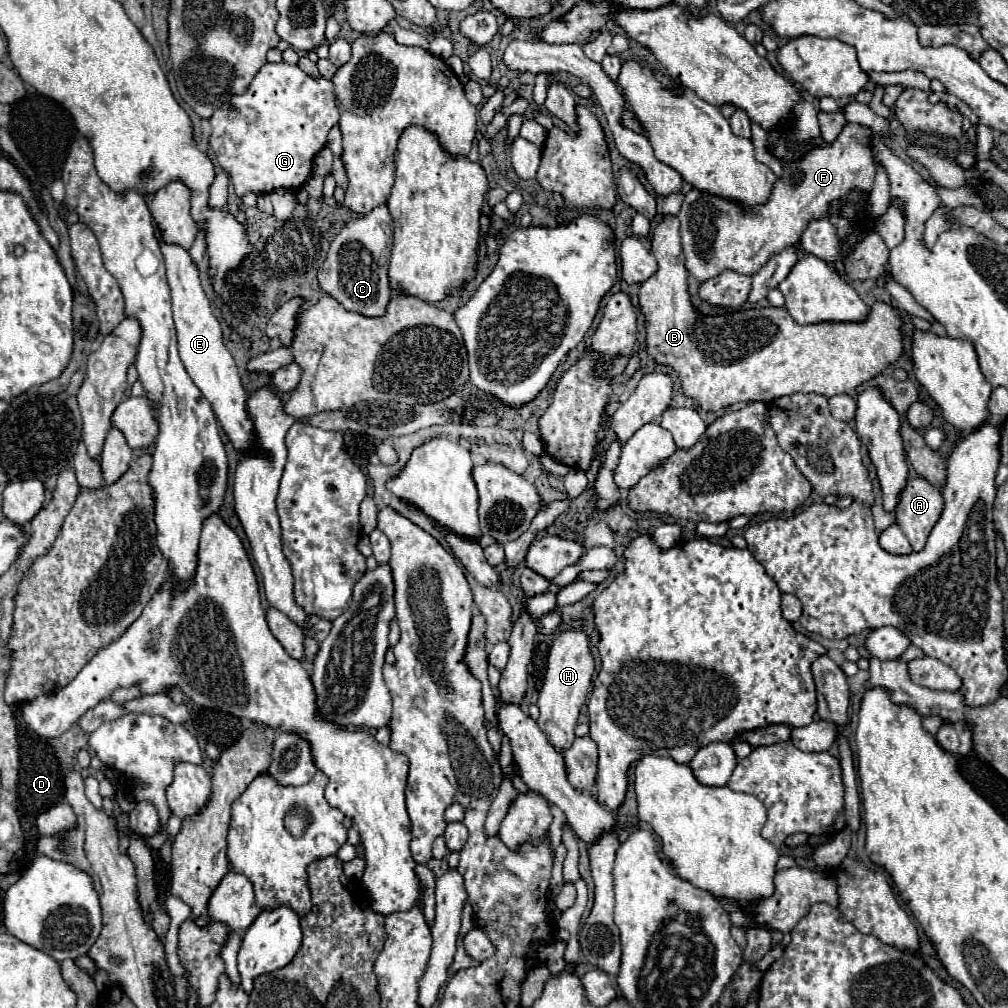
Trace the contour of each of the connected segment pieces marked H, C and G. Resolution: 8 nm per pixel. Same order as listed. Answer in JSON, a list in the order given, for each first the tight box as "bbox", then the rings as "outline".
[{"bbox":[539,626,595,752],"outline":[[[575,626],[573,630],[567,630],[559,634],[549,650],[549,660],[547,660],[547,674],[543,680],[543,688],[539,692],[539,728],[545,732],[547,740],[551,746],[555,746],[557,752],[563,752],[571,746],[575,740],[575,726],[579,718],[579,710],[587,698],[591,678],[593,678],[595,662],[589,654],[589,638]]]},{"bbox":[317,206,393,318],"outline":[[[379,206],[371,214],[347,222],[331,242],[329,254],[323,266],[319,268],[317,280],[321,290],[333,296],[349,312],[357,312],[367,318],[385,316],[391,300],[391,288],[387,280],[391,246],[393,246],[393,228],[387,206]]]},{"bbox":[209,62,339,196],"outline":[[[285,62],[265,64],[253,78],[245,94],[233,96],[211,116],[211,138],[209,144],[217,156],[221,168],[231,176],[235,194],[243,196],[247,192],[265,194],[275,188],[297,190],[311,176],[311,166],[315,154],[325,146],[327,132],[339,122],[339,108],[335,102],[333,82],[325,78],[311,78],[299,70],[299,66],[289,66]]]}]

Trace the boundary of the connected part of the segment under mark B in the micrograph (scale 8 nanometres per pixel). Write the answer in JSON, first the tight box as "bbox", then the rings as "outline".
{"bbox":[639,218,903,412],"outline":[[[663,218],[657,224],[653,234],[653,254],[659,270],[639,288],[639,306],[645,316],[647,330],[647,354],[657,364],[673,368],[681,380],[681,392],[693,398],[705,412],[717,412],[737,402],[769,404],[781,396],[791,396],[797,392],[815,392],[827,398],[835,394],[853,394],[857,386],[879,376],[887,364],[897,362],[903,352],[899,312],[885,302],[875,302],[863,322],[823,322],[819,326],[799,326],[785,308],[773,306],[747,310],[727,308],[723,314],[715,316],[701,314],[691,304],[677,218]]]}

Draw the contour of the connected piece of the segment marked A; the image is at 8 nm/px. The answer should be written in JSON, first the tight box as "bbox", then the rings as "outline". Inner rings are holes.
{"bbox":[895,478,943,550],"outline":[[[913,478],[899,494],[899,504],[895,508],[897,524],[911,542],[913,550],[925,548],[927,536],[937,524],[943,512],[943,496],[927,480]]]}

